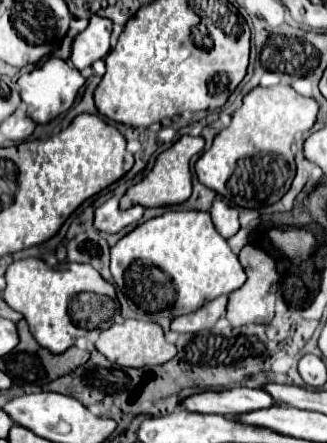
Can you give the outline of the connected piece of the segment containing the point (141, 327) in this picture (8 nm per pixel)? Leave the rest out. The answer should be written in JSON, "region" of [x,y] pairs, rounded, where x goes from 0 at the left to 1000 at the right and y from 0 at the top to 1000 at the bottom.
{"region":[[[382,720],[370,729],[339,734],[327,747],[315,747],[291,774],[291,788],[321,801],[339,819],[382,824],[382,828],[443,828],[443,824],[498,824],[517,810],[535,806],[541,788],[535,779],[511,774],[498,761],[498,743],[480,729],[450,729],[450,725],[413,725],[413,720]]]}

